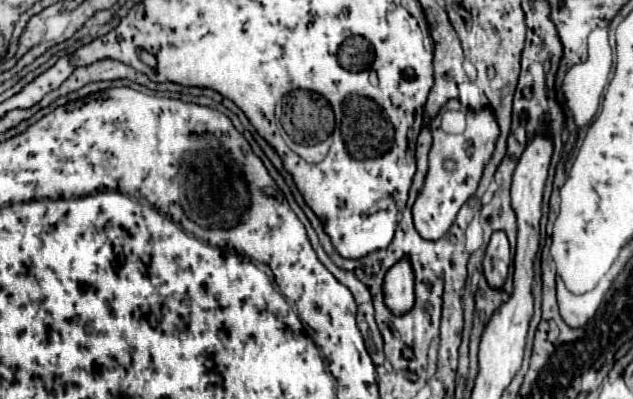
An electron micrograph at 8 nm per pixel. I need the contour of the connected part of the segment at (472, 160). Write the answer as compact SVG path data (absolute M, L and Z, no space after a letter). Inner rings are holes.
M451 99L451 101L447 101L447 105L441 111L447 111L447 109L465 111L467 113L467 129L459 135L449 135L439 127L439 115L435 119L425 121L425 127L433 135L433 145L429 151L429 171L427 171L423 189L419 191L417 201L413 205L413 223L415 223L417 233L429 241L437 241L449 231L461 205L477 191L479 179L483 175L483 167L491 159L493 149L495 149L495 141L499 135L499 127L493 119L493 113L487 107L481 111L469 111L457 99ZM447 157L451 157L457 163L457 169L453 173L443 169L443 161Z

